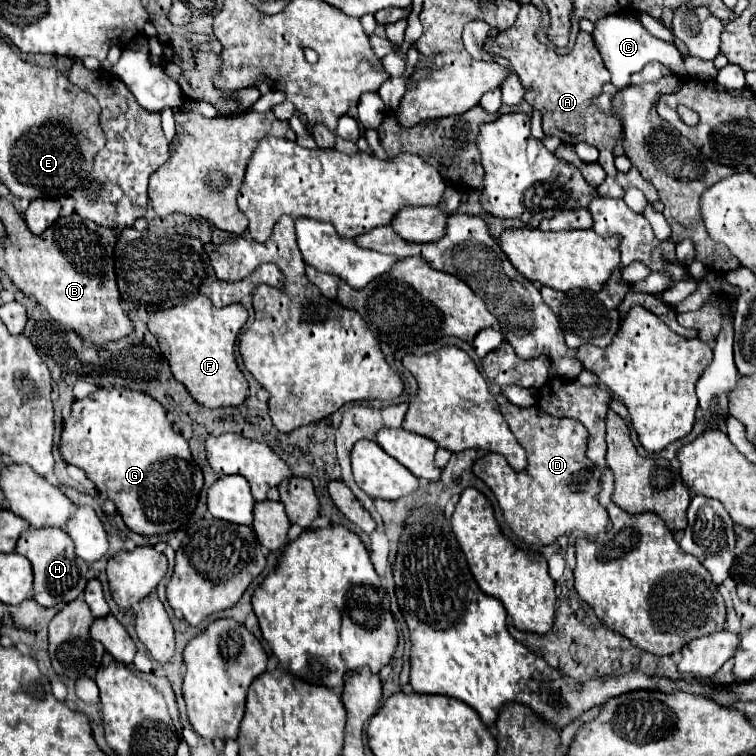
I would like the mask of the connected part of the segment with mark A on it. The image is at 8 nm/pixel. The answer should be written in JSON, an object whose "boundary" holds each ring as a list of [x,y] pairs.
{"boundary":[[[523,4],[515,24],[509,30],[499,32],[495,38],[487,38],[485,44],[483,44],[483,50],[487,50],[493,56],[507,58],[511,62],[513,70],[517,72],[517,76],[519,76],[519,80],[521,80],[521,84],[525,88],[525,100],[533,108],[537,108],[541,112],[545,134],[559,136],[559,138],[563,138],[561,142],[565,142],[565,144],[577,144],[579,140],[583,140],[583,142],[595,146],[599,150],[599,164],[601,164],[601,168],[607,172],[607,176],[615,176],[617,168],[613,164],[613,146],[615,146],[615,140],[619,138],[619,130],[616,122],[612,121],[612,118],[616,117],[609,117],[600,113],[591,103],[595,96],[601,94],[601,88],[611,78],[607,68],[605,68],[605,64],[603,64],[603,60],[601,60],[601,54],[595,48],[593,36],[587,34],[587,32],[579,32],[579,36],[575,40],[575,48],[567,56],[559,56],[559,54],[555,54],[553,50],[549,50],[547,46],[543,46],[535,38],[537,26],[539,26],[539,12],[537,12],[537,8],[533,4]]]}

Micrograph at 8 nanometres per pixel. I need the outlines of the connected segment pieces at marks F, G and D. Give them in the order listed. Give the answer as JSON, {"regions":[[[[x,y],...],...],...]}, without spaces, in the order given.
{"regions":[[[[195,296],[171,310],[159,310],[149,316],[149,332],[157,338],[161,354],[167,358],[173,376],[189,390],[189,394],[205,408],[241,406],[247,398],[247,378],[235,362],[235,340],[243,324],[247,322],[247,310],[243,304],[231,304],[227,308],[215,308],[207,296]]],[[[99,388],[83,400],[75,400],[69,418],[63,422],[59,452],[67,464],[85,470],[87,478],[115,502],[123,522],[137,534],[165,534],[189,520],[203,488],[201,468],[193,462],[187,440],[173,430],[165,408],[145,392],[123,388]]],[[[501,394],[497,402],[511,432],[527,452],[527,468],[517,472],[501,454],[485,454],[473,462],[473,472],[493,490],[515,536],[527,544],[547,546],[553,544],[557,536],[573,530],[581,530],[585,536],[601,534],[609,516],[597,500],[601,472],[587,460],[585,426],[571,418],[543,416],[537,406],[519,408]]]]}

